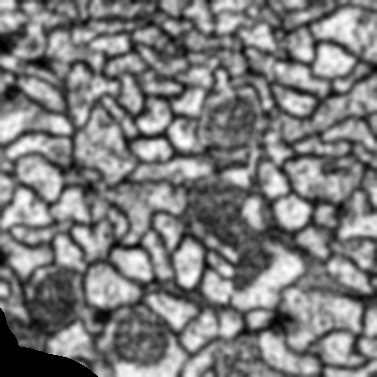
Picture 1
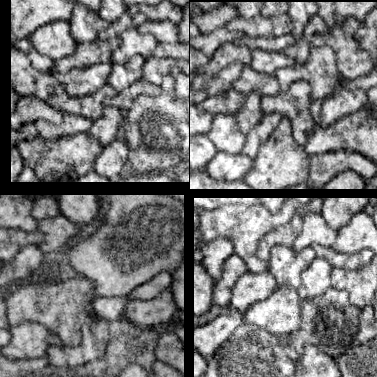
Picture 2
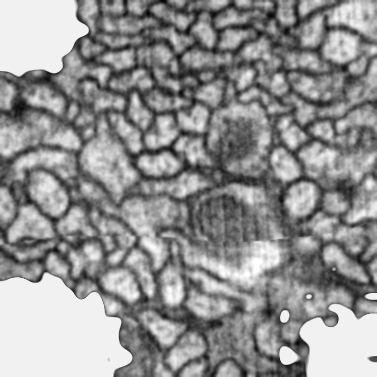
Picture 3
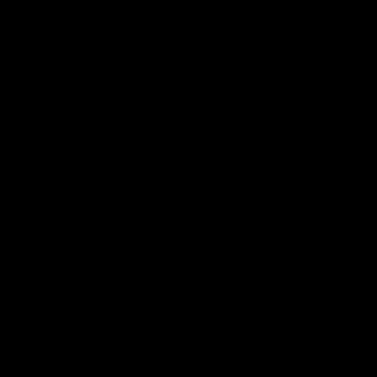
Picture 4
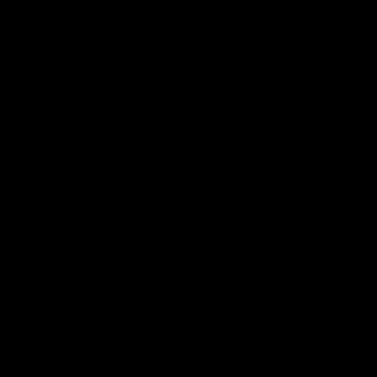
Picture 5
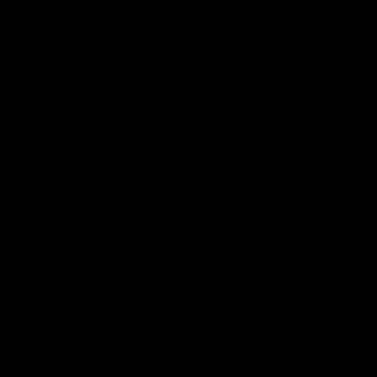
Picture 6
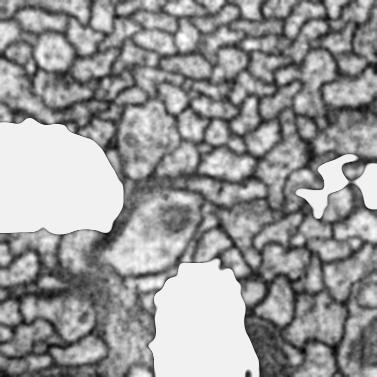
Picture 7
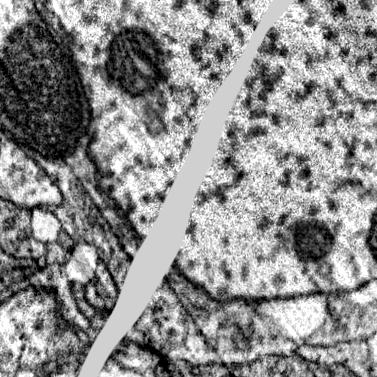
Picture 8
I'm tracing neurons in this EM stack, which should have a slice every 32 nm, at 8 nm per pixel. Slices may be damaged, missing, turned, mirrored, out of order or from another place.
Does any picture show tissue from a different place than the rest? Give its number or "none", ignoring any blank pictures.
8

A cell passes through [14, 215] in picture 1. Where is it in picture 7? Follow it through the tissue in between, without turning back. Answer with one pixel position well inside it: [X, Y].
[364, 223]

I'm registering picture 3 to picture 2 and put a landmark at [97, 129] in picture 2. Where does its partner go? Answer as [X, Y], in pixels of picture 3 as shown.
[300, 135]

